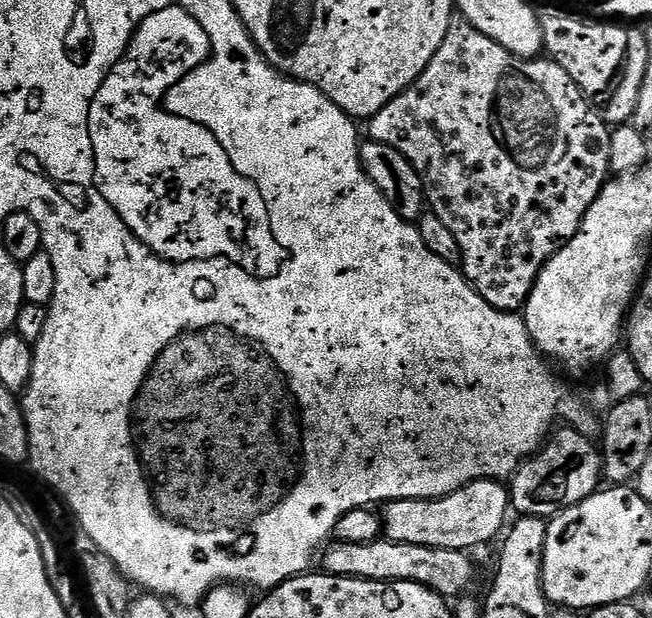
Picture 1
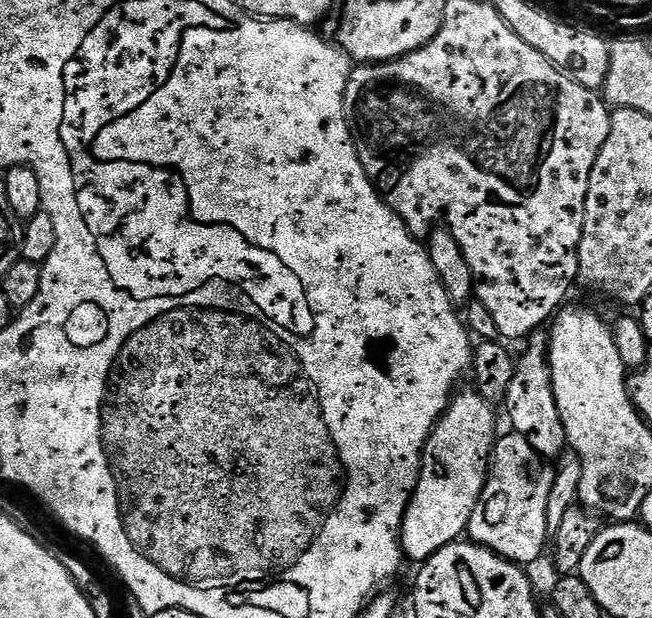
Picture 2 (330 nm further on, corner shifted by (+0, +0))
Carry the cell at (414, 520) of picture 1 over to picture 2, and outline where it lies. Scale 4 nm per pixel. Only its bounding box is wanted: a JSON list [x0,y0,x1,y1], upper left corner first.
[466,434,553,566]

